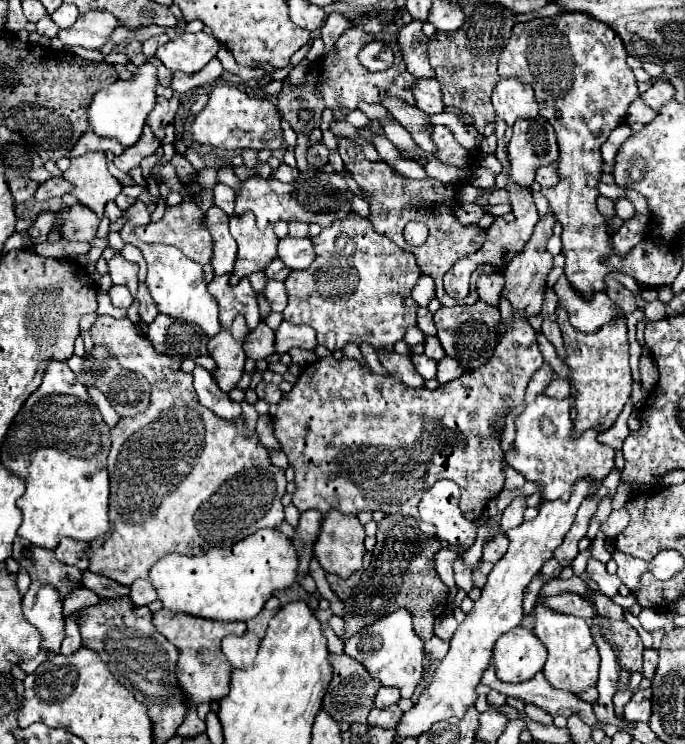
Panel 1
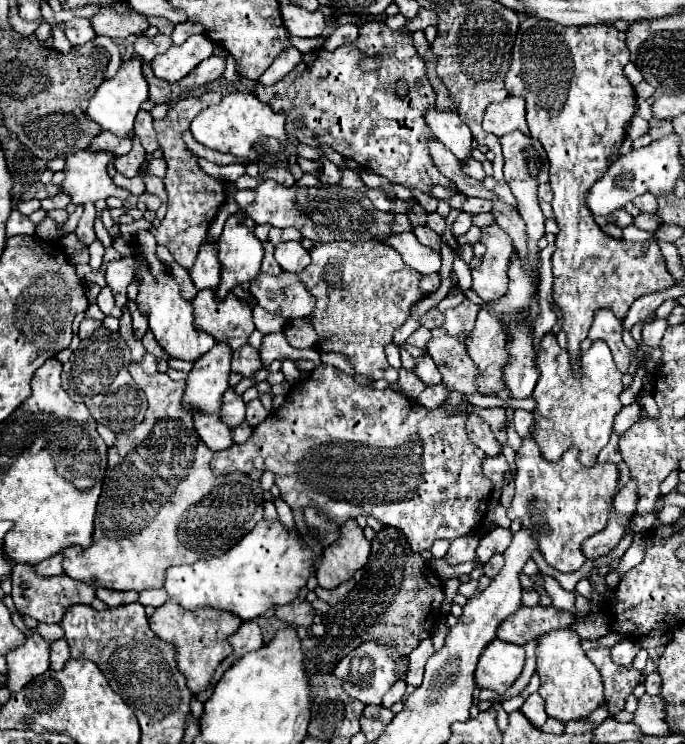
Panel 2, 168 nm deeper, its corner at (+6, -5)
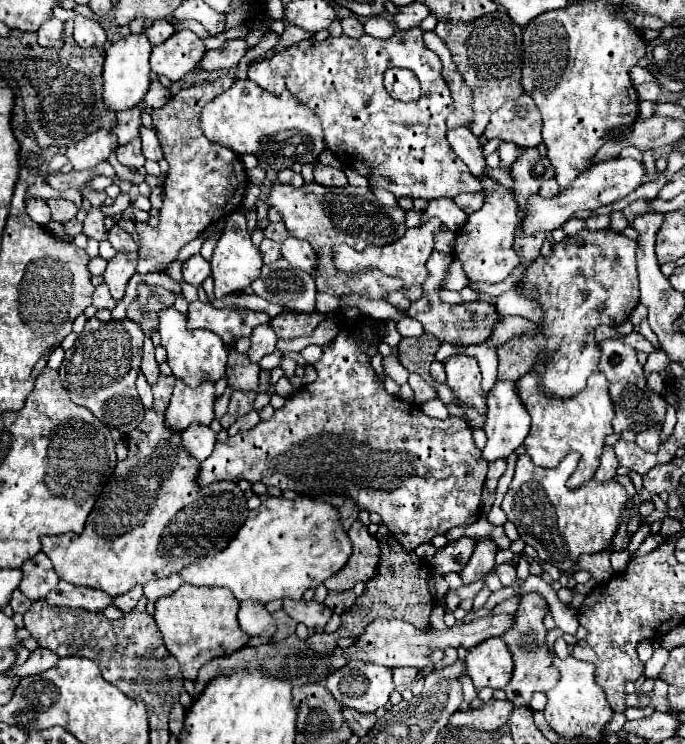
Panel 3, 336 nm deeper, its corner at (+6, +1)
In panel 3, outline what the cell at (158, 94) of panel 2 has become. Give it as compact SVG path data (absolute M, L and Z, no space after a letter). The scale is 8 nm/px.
M152 82L148 94L144 96L144 106L150 106L150 108L156 110L156 108L166 106L166 102L168 102L170 98L172 98L172 94L170 94L168 88L164 88L160 82Z

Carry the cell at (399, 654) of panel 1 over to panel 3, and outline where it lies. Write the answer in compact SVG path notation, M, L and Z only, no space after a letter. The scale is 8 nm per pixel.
M350 660L342 670L330 674L324 686L338 702L342 702L342 706L354 708L362 714L372 714L382 708L396 688L386 666L360 660Z

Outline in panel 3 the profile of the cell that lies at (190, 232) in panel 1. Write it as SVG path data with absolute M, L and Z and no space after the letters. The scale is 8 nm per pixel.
M220 76L214 82L190 86L186 90L180 90L176 96L172 96L172 100L160 112L152 112L160 146L170 170L162 186L164 204L160 208L160 224L156 228L150 228L145 226L145 222L135 223L136 232L140 236L138 248L140 260L136 266L138 274L166 270L166 266L176 260L182 246L198 238L210 224L222 220L226 214L242 206L248 188L248 178L246 178L246 168L242 158L232 150L210 142L202 134L198 122L202 106L206 106L206 102L226 92L232 86L232 82L234 78Z

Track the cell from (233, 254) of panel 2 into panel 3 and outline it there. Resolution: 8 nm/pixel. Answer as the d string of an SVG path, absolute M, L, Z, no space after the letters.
M234 212L226 218L224 234L216 242L210 266L212 266L216 298L222 298L232 292L242 292L258 278L260 268L262 268L262 258L260 258L260 252L250 242L250 234L246 232L246 216L242 212Z

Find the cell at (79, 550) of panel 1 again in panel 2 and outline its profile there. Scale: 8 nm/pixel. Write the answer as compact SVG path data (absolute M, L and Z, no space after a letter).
M62 554L50 556L44 562L36 564L36 572L40 576L56 576L56 574L62 574Z

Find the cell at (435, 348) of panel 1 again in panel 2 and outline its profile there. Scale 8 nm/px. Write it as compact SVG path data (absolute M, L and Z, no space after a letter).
M420 326L408 340L406 340L406 344L410 344L410 346L416 346L416 348L420 348L420 350L424 350L426 348L426 344L430 342L430 330L426 330L424 326Z

